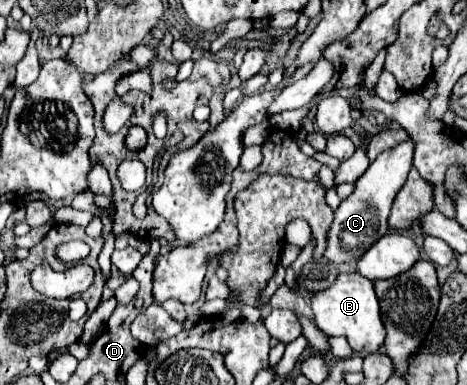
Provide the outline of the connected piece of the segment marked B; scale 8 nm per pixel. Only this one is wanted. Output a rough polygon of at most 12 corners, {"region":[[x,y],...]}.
{"region":[[343,273],[311,309],[325,335],[359,355],[381,351],[385,325],[373,283]]}

